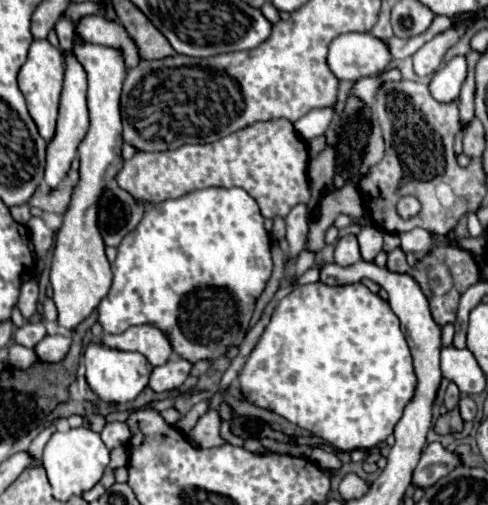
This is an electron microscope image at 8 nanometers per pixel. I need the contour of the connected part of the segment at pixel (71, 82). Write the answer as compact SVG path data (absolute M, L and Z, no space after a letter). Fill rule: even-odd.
M64 55L66 71L64 71L64 87L62 87L62 97L60 97L60 113L58 113L58 127L56 135L48 143L48 155L46 155L46 183L48 187L56 187L68 173L72 159L76 157L76 149L84 135L88 133L88 105L86 105L86 89L88 89L88 79L84 75L84 67L80 67L78 59L74 55Z

